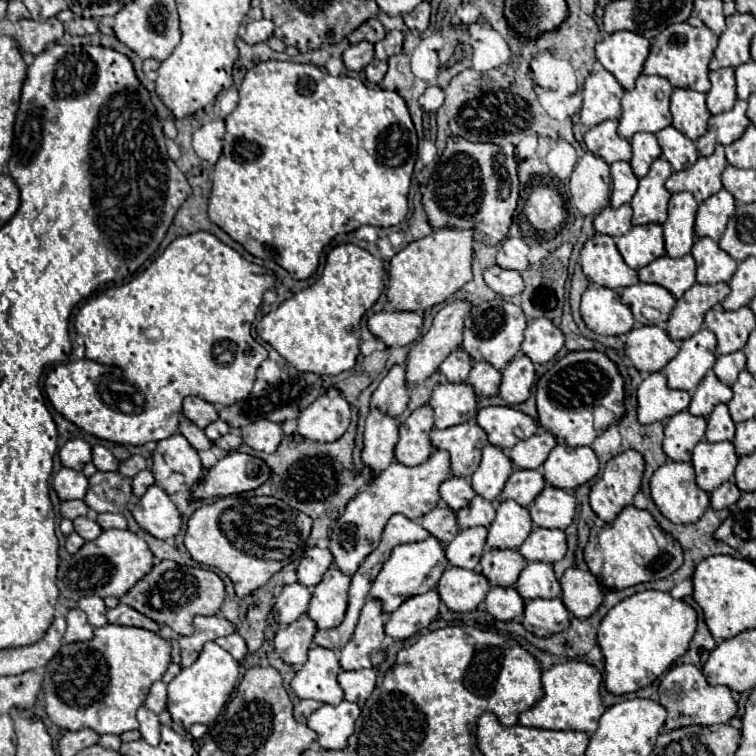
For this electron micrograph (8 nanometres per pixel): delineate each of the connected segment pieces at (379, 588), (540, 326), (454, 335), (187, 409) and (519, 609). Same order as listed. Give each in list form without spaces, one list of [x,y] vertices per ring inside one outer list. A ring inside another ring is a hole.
[[[428,536],[422,542],[410,542],[410,544],[396,546],[392,550],[392,556],[388,558],[384,568],[376,576],[370,596],[382,600],[384,612],[394,612],[408,598],[416,596],[416,594],[426,594],[428,590],[436,588],[438,578],[444,574],[446,568],[448,568],[448,558],[446,558],[444,546],[434,536]]]
[[[536,318],[528,324],[524,342],[522,342],[522,352],[532,362],[542,364],[552,360],[562,346],[564,346],[562,330],[548,318]]]
[[[456,300],[452,304],[446,304],[432,322],[432,328],[422,336],[422,340],[410,350],[408,354],[408,362],[406,362],[406,380],[408,384],[418,384],[424,382],[432,372],[438,370],[438,366],[446,360],[446,356],[460,348],[462,344],[462,330],[464,330],[464,318],[466,314],[470,314],[472,304],[468,300]]]
[[[188,396],[186,400],[184,400],[184,416],[186,418],[190,418],[198,428],[206,428],[208,424],[212,424],[212,422],[216,422],[218,420],[218,412],[216,412],[216,408],[210,404],[210,402],[206,402],[206,400],[202,400],[202,398],[196,398],[196,396]]]
[[[494,586],[486,594],[486,612],[502,622],[514,620],[524,614],[524,598],[514,590],[514,586]]]

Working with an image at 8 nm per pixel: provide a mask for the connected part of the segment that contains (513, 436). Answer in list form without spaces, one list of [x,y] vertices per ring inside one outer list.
[[[488,406],[478,412],[478,424],[488,432],[490,444],[512,448],[516,442],[536,434],[538,424],[532,416],[512,406]]]

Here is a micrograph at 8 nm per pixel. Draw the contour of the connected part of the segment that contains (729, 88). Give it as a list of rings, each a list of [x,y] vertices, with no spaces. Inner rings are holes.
[[[722,68],[716,72],[710,72],[712,88],[706,94],[706,106],[710,114],[728,112],[734,108],[736,102],[736,90],[734,90],[734,68]]]

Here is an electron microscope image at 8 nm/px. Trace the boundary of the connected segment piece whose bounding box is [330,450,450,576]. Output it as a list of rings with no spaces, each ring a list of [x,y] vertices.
[[[434,450],[432,456],[420,466],[404,466],[392,462],[364,492],[356,494],[344,514],[336,520],[330,532],[330,552],[334,554],[334,564],[344,574],[354,574],[364,558],[376,550],[382,530],[392,514],[404,514],[412,520],[426,516],[440,502],[438,488],[450,476],[450,454],[446,450]]]

